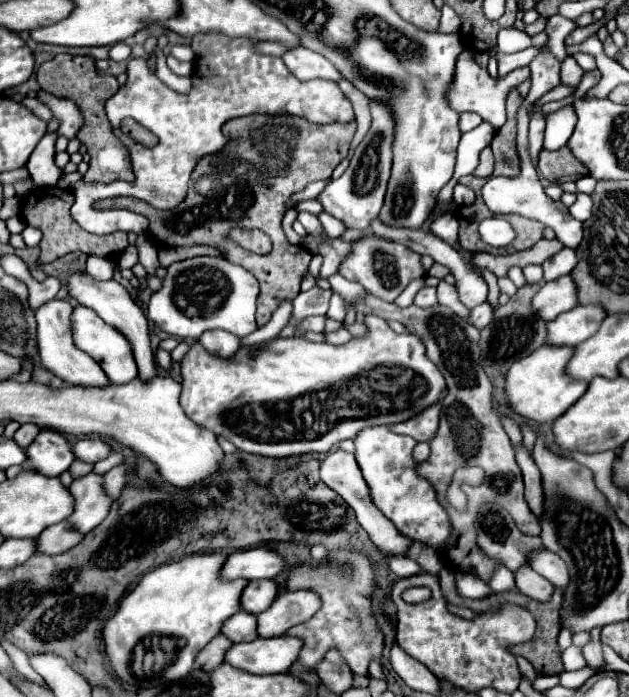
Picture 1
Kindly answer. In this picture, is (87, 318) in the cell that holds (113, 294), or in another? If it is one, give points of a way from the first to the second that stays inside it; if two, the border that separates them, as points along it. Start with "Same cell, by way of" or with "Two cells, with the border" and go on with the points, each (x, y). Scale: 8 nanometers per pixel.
Two cells, with the border (81, 306), (93, 309), (105, 323), (114, 327), (129, 341), (135, 363), (138, 367), (138, 378)

